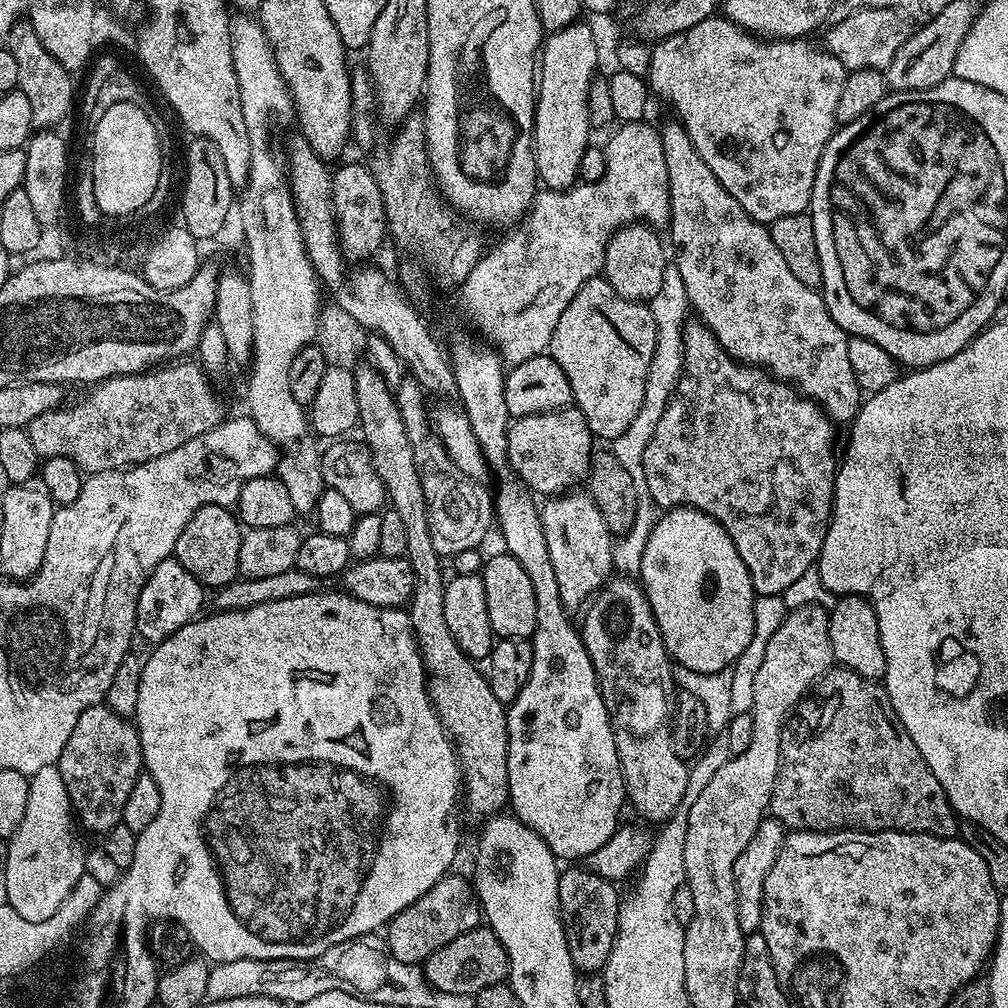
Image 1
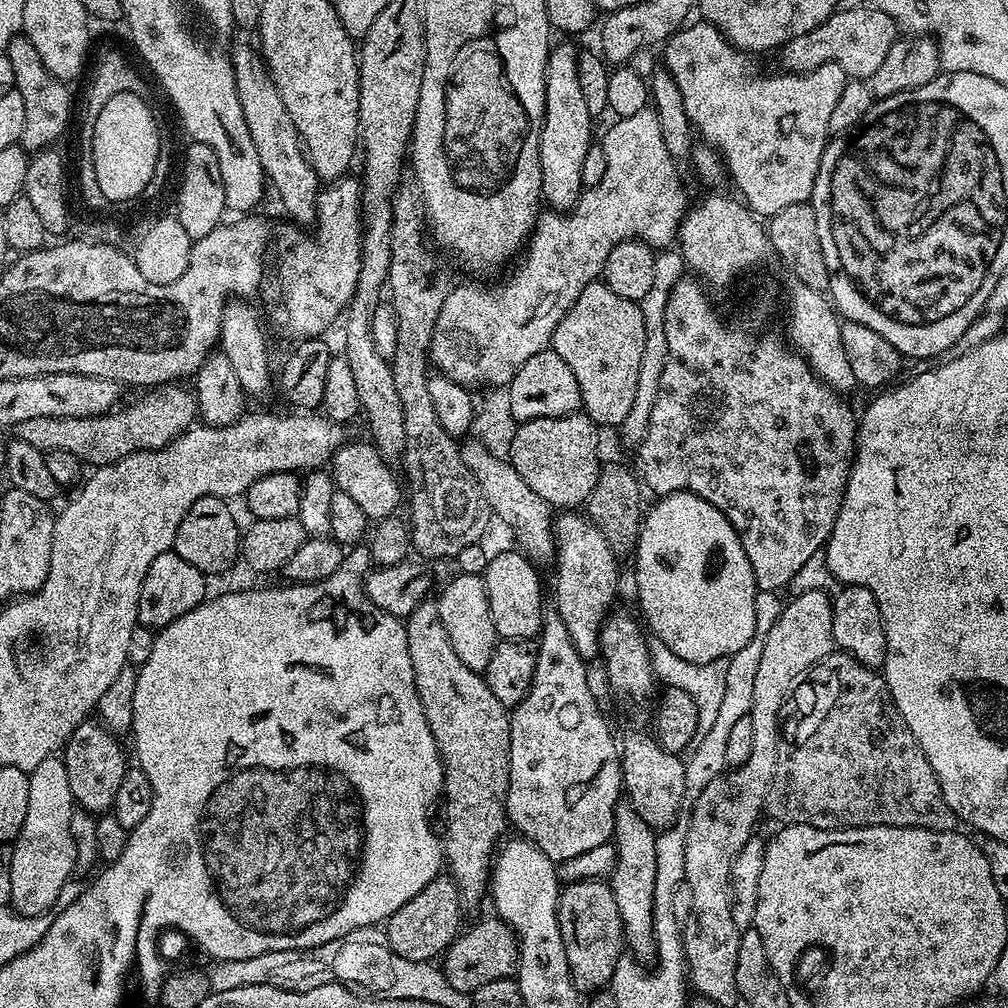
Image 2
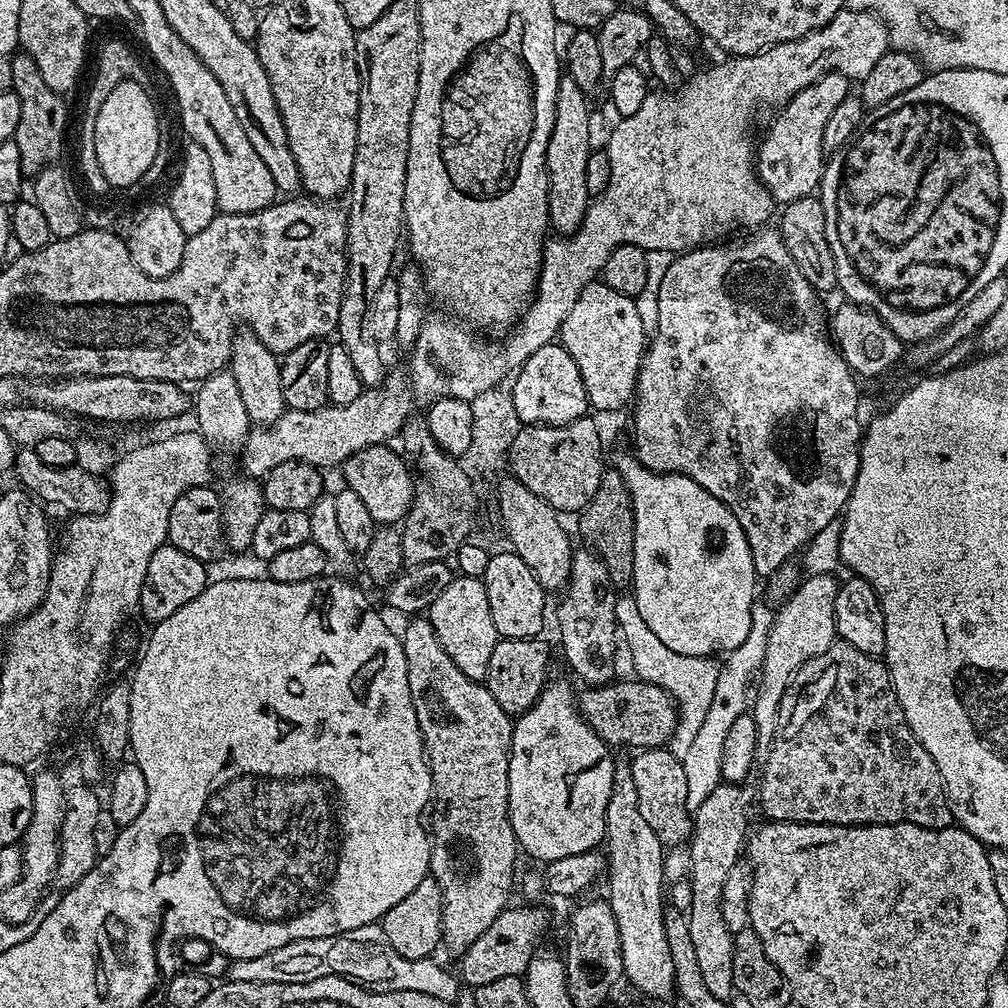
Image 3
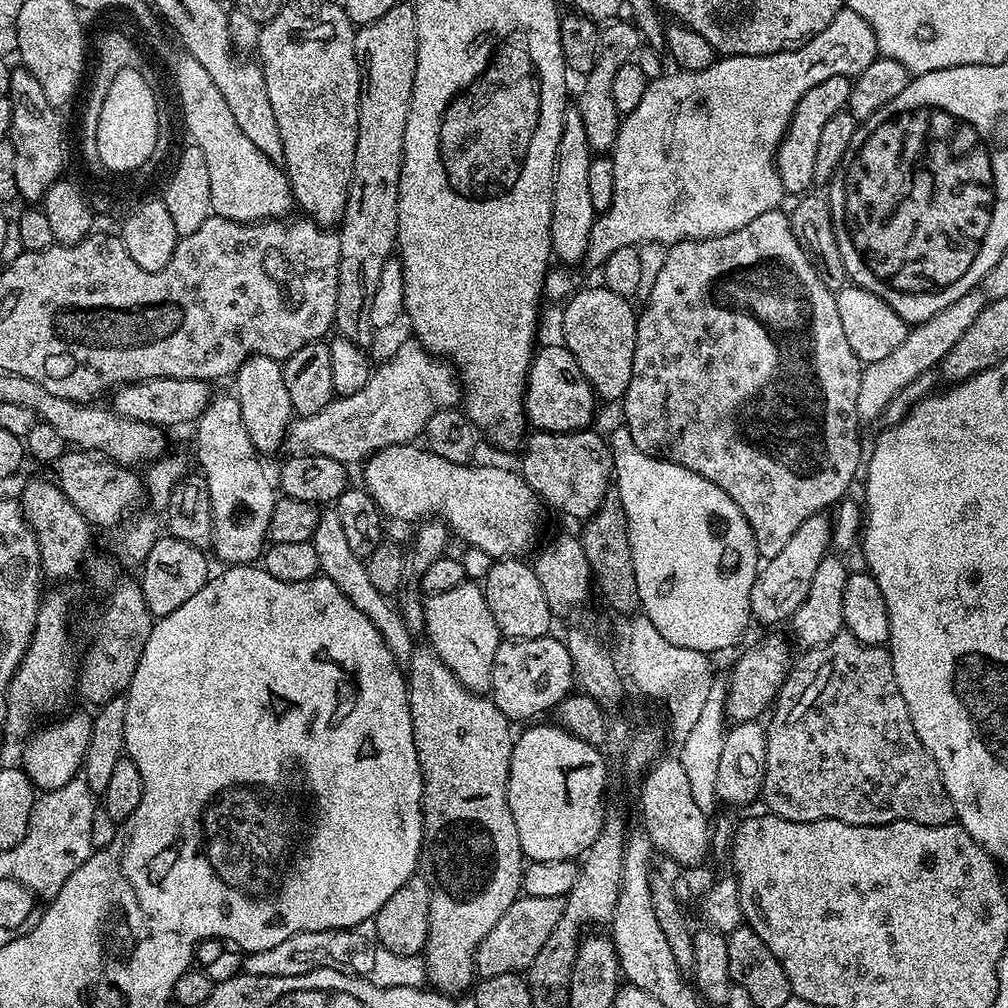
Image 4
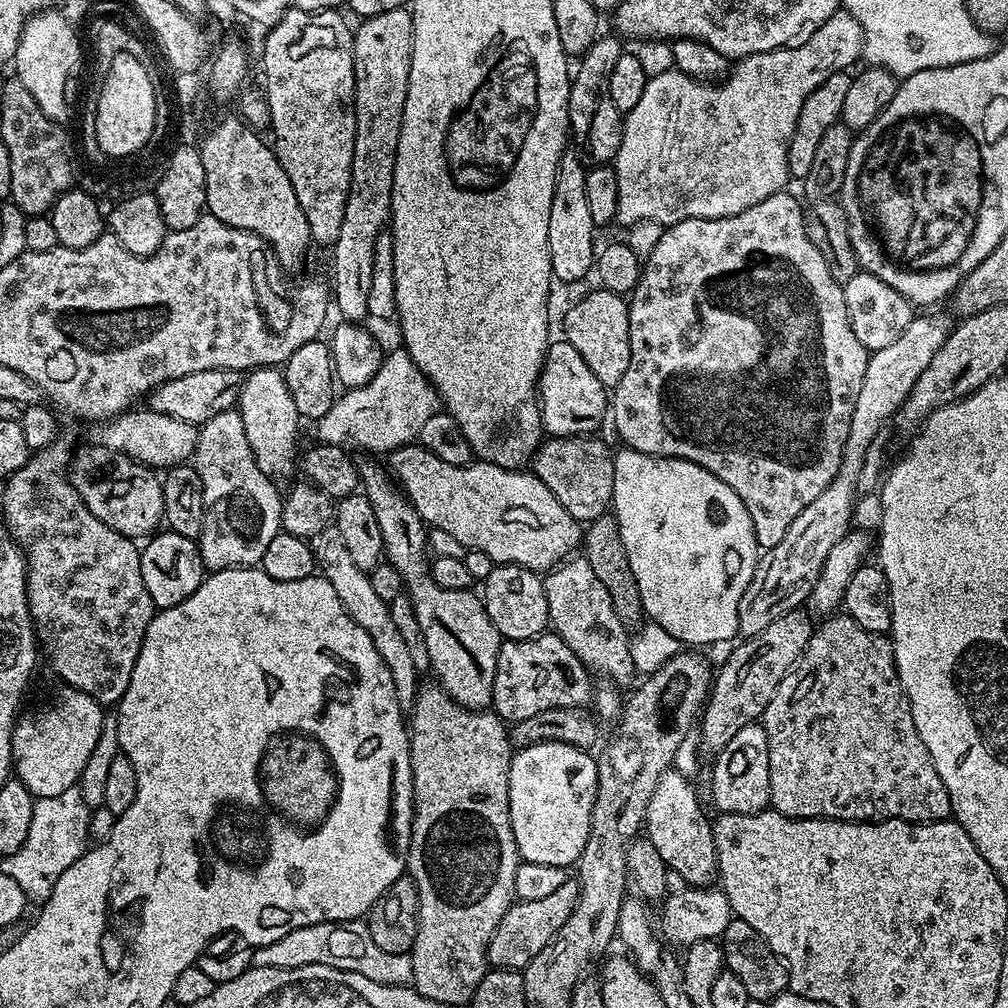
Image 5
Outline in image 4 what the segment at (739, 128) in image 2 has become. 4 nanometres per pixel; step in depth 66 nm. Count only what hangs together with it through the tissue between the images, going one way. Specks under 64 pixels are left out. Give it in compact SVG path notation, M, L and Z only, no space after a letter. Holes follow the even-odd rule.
M847 76L826 78L826 82L818 82L818 86L806 90L802 102L798 102L786 134L780 143L780 149L776 151L776 173L785 193L804 194L811 189L808 187L813 187L814 161L822 129L826 127L829 118L834 118L834 114L847 109L851 89L852 80Z

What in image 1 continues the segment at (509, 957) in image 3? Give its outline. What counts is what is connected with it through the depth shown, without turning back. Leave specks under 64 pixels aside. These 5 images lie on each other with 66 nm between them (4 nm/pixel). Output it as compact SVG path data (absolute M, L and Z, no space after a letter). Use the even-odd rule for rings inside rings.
M487 926L470 930L454 938L454 942L446 942L442 950L434 950L434 954L430 954L422 967L428 984L446 994L475 996L478 990L486 990L486 986L502 984L508 979L508 955L502 942Z

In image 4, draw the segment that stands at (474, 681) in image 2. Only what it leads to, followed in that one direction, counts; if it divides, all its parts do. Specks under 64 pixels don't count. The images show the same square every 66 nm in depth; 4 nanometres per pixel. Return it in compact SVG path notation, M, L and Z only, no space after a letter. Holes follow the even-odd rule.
M417 647L410 659L406 661L412 733L418 750L418 762L424 775L424 802L422 805L424 837L420 847L418 872L430 886L430 926L428 927L428 937L424 943L422 959L424 968L428 972L427 983L435 991L456 998L459 997L459 992L466 991L468 987L469 991L473 987L474 977L476 976L476 951L482 942L482 938L486 938L486 934L490 934L494 922L498 922L498 918L502 918L502 914L506 914L506 910L521 895L526 857L522 846L518 842L518 826L514 826L514 814L510 814L510 806L508 805L508 775L510 774L510 758L512 757L514 743L513 725L508 717L502 714L502 710L498 710L498 706L491 698L478 692L472 692L466 686L462 686L462 682L458 682L456 675L444 665L442 658L432 651L431 647L423 647Z

